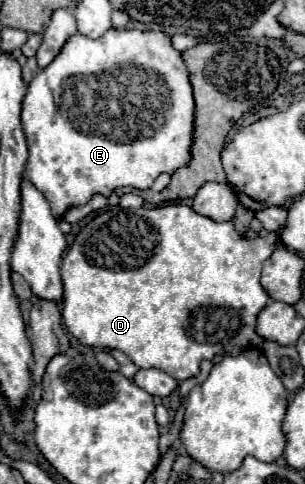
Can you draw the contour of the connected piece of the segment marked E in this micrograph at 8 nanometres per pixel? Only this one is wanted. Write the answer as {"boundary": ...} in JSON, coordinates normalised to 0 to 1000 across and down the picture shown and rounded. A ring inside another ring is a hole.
{"boundary":[[[361,58],[341,74],[328,74],[315,83],[243,70],[216,83],[216,91],[190,107],[190,116],[98,165],[85,198],[72,207],[66,248],[72,248],[79,281],[92,285],[92,314],[98,314],[92,339],[85,339],[85,368],[151,405],[157,421],[170,426],[170,442],[184,450],[197,450],[210,442],[210,430],[223,430],[223,421],[275,421],[275,413],[295,413],[308,401],[361,405],[393,384],[433,384],[433,388],[459,388],[459,393],[492,388],[518,360],[531,360],[531,355],[570,360],[584,347],[616,339],[616,306],[630,302],[630,240],[636,240],[636,198],[630,198],[630,178],[616,174],[616,145],[603,140],[597,112],[557,95],[557,79],[538,66]]]}

